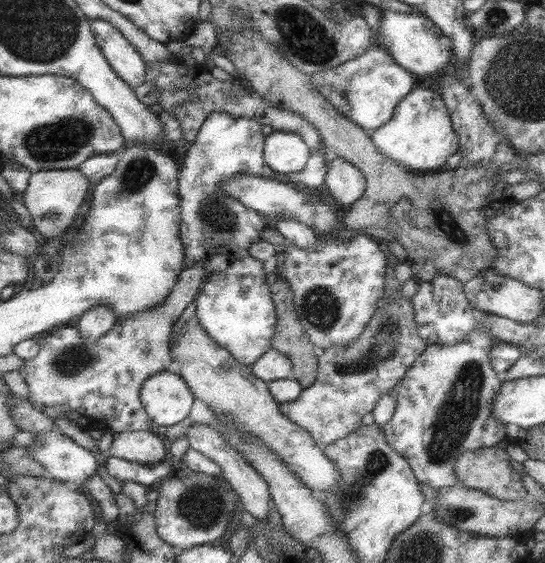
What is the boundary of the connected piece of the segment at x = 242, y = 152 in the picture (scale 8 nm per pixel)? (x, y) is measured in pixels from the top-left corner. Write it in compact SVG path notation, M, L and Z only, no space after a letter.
M211 113L205 123L201 125L197 137L193 143L187 145L187 151L179 163L179 175L177 175L177 195L179 195L179 239L183 245L183 269L191 267L195 261L207 261L211 255L225 253L229 261L239 259L241 255L247 255L249 247L257 241L261 241L261 233L267 229L263 223L265 219L259 213L253 213L247 209L241 201L225 195L221 185L237 175L249 175L249 177L271 177L271 169L263 163L263 143L265 137L261 135L261 127L251 119L235 119L223 113Z

